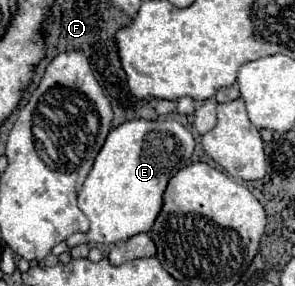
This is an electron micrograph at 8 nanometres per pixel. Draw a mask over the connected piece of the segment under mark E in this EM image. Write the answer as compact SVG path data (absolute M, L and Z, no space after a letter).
M134 119L112 129L78 193L78 207L90 221L88 241L110 245L150 231L168 179L192 163L194 145L194 135L176 119Z

